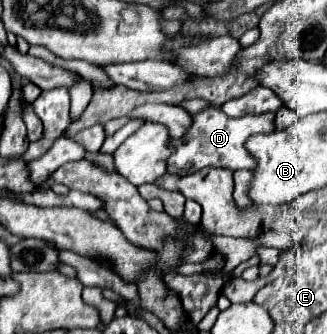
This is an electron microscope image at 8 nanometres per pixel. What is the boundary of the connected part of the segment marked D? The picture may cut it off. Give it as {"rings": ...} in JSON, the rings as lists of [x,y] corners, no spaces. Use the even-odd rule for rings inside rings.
{"rings":[[[207,108],[199,114],[195,114],[195,124],[191,126],[191,132],[183,136],[183,140],[175,140],[175,152],[169,156],[167,172],[171,174],[191,174],[205,166],[221,166],[229,170],[241,170],[241,168],[255,168],[257,160],[249,154],[245,148],[245,142],[253,134],[271,134],[275,132],[275,114],[265,112],[257,116],[243,116],[243,118],[227,118],[223,116],[221,108]]]}

